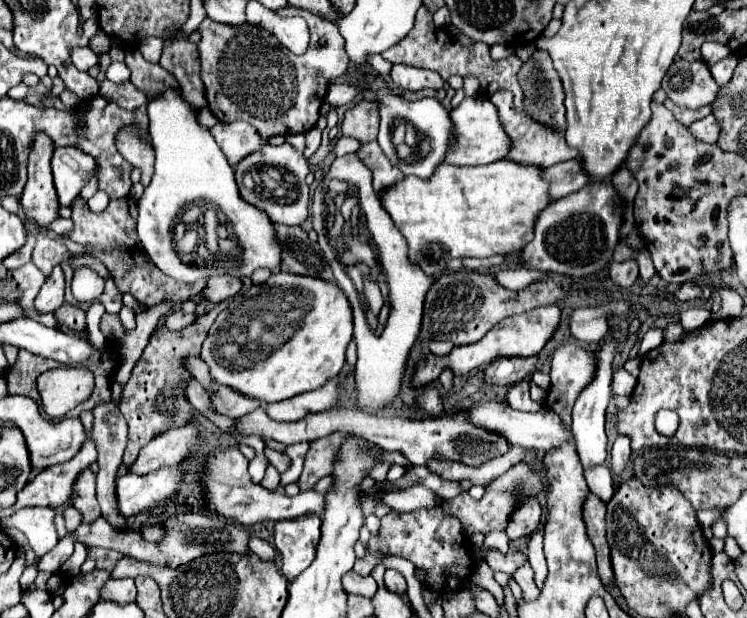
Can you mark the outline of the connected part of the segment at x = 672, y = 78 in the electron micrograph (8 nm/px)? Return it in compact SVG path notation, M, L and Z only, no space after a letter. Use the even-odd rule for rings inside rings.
M675 61L667 69L661 87L675 105L685 109L711 105L719 91L705 61Z

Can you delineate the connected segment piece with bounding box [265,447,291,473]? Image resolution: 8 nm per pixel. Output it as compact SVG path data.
M267 447L267 449L265 449L265 455L269 457L271 465L273 465L273 467L275 467L279 473L287 471L287 469L289 469L289 465L291 465L291 461L289 461L289 457L287 457L285 453L279 453L279 451L271 449L271 447Z

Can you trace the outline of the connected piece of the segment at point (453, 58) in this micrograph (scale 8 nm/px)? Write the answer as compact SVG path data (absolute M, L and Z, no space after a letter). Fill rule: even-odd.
M421 7L417 11L417 19L415 19L415 27L409 31L409 35L405 39L401 39L397 45L389 47L383 57L389 63L403 63L403 65L411 65L411 67L421 67L421 69L431 69L435 73L439 73L445 81L451 75L471 75L477 77L481 83L481 89L487 91L487 95L493 95L497 89L509 89L513 93L513 105L519 109L519 113L523 111L523 97L521 97L521 87L517 83L517 71L521 69L523 61L517 55L509 55L507 59L495 61L489 55L489 47L485 43L475 43L471 47L463 47L459 45L459 41L445 29L445 27L435 27L433 25L433 15Z

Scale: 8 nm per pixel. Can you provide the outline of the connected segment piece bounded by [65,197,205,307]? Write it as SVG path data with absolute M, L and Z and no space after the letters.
M77 197L71 205L71 219L73 219L73 231L65 233L65 237L69 237L71 241L77 243L85 243L89 245L89 255L93 255L95 259L101 259L107 269L111 271L115 285L121 293L131 293L133 297L137 297L141 303L145 303L147 307L157 305L161 301L173 301L173 303L183 303L195 295L199 295L205 287L205 281L197 281L197 283L177 283L175 279L163 275L147 257L147 253L141 249L139 243L133 243L133 235L135 235L135 223L137 223L137 203L129 197L125 199L111 199L109 207L101 213L93 213L87 207L87 201Z

